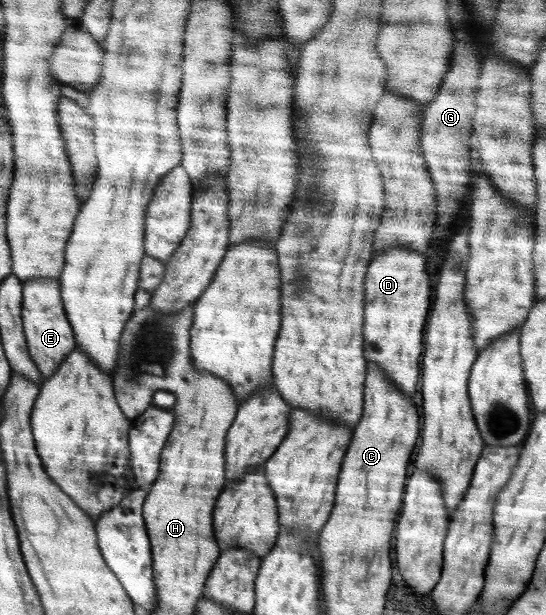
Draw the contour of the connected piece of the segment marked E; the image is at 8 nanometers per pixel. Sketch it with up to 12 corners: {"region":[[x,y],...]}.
{"region":[[60,278],[25,283],[23,317],[41,379],[77,347]]}

